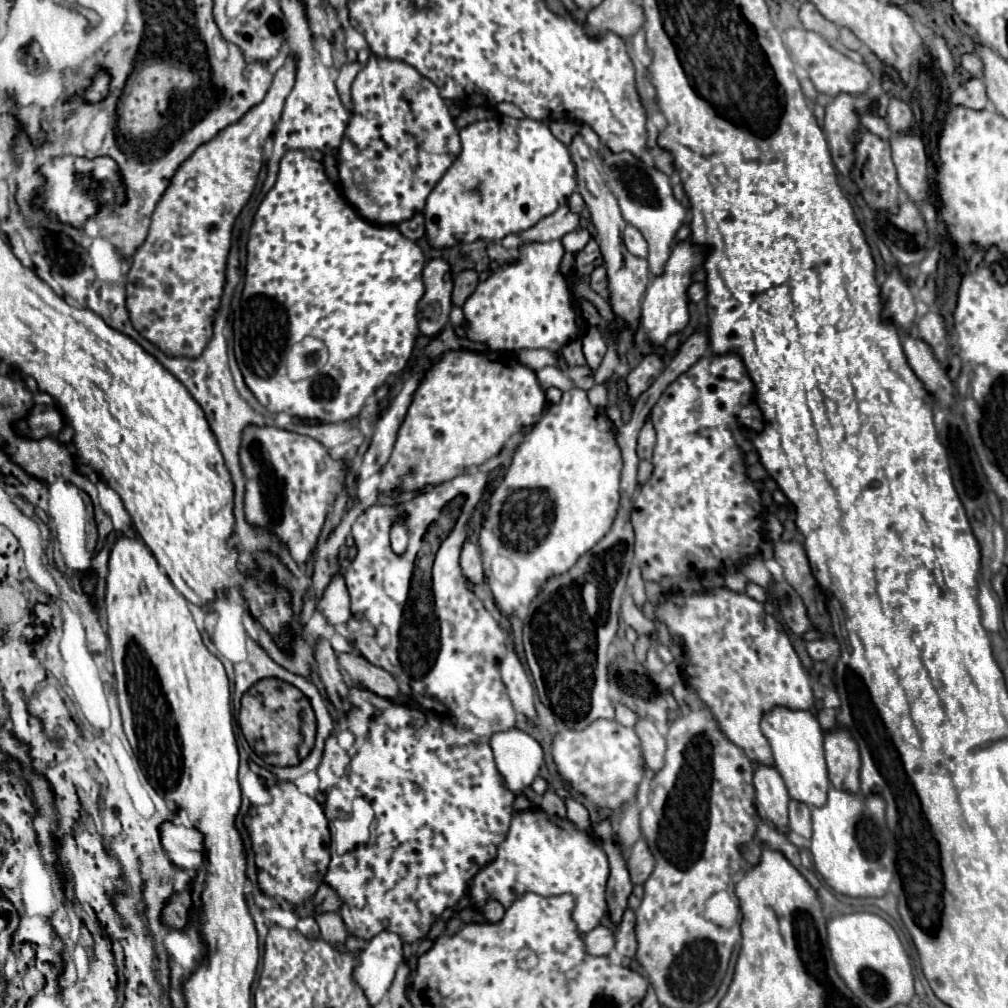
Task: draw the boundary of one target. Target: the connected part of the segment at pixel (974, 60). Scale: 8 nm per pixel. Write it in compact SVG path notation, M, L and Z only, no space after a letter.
M964 54L960 64L962 64L962 68L968 70L972 76L980 76L980 74L982 74L982 68L984 68L982 60L980 60L976 54Z

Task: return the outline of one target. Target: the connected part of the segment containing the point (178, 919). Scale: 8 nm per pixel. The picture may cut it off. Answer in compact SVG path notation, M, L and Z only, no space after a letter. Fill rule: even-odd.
M176 892L170 898L170 902L166 904L162 918L170 928L184 930L186 928L186 914L190 912L190 908L192 908L192 894L190 892L180 892L180 894Z

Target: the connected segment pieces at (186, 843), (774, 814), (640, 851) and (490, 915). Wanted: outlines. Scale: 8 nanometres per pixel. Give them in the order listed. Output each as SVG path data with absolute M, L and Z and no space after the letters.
M162 824L162 846L168 858L184 870L200 870L208 864L204 834L198 828L184 828L180 824Z
M756 764L754 766L754 790L756 802L764 810L764 816L776 824L782 832L788 832L788 790L774 766Z
M640 838L632 850L630 850L630 856L628 856L628 872L630 872L630 878L634 884L644 884L646 878L652 874L654 870L654 856L650 854L648 850L648 844L644 838Z
M488 900L484 904L484 916L488 922L498 922L504 914L504 906L498 902L498 900Z

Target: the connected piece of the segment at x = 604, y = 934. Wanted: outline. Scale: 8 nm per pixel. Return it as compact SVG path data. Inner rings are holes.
M600 924L584 936L584 942L586 942L586 948L590 950L590 954L606 956L614 948L614 932Z

